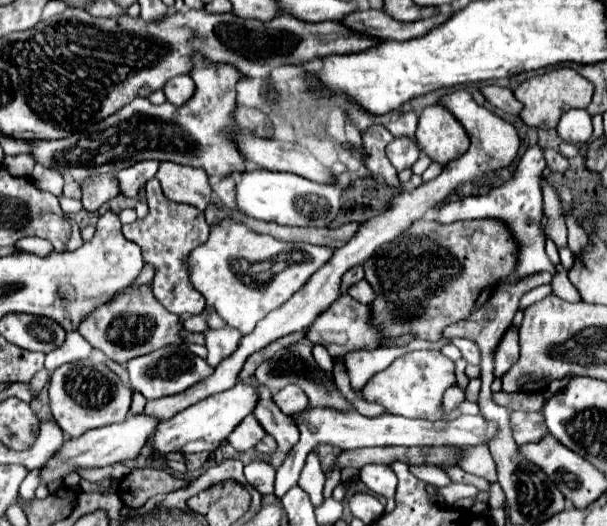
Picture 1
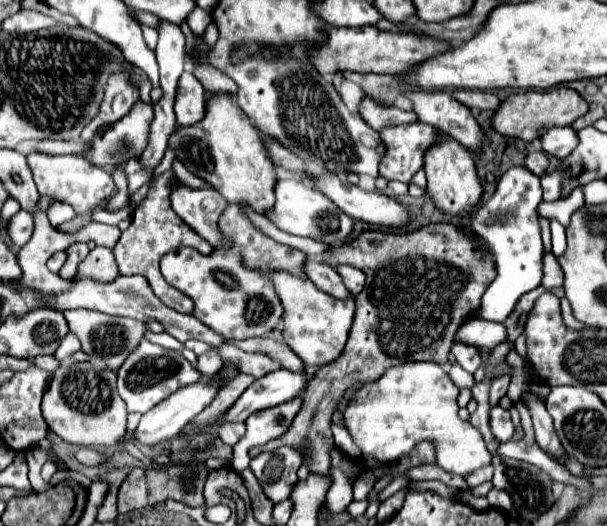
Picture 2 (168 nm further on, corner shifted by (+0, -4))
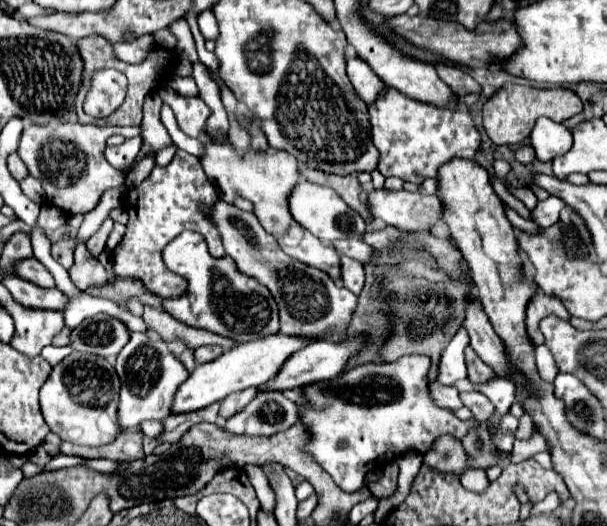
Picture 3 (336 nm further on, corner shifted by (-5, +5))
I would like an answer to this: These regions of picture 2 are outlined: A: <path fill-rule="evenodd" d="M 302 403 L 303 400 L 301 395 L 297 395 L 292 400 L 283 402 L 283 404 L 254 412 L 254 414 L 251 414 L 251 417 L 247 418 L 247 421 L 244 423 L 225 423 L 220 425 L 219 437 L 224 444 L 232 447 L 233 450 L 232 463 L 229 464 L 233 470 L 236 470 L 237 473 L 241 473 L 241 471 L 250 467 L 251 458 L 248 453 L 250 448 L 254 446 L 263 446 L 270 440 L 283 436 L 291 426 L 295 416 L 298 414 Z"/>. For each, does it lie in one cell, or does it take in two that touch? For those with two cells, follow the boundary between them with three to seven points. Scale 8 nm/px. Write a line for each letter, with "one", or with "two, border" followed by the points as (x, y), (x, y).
A: two, border (244, 422), (244, 433), (231, 446)

